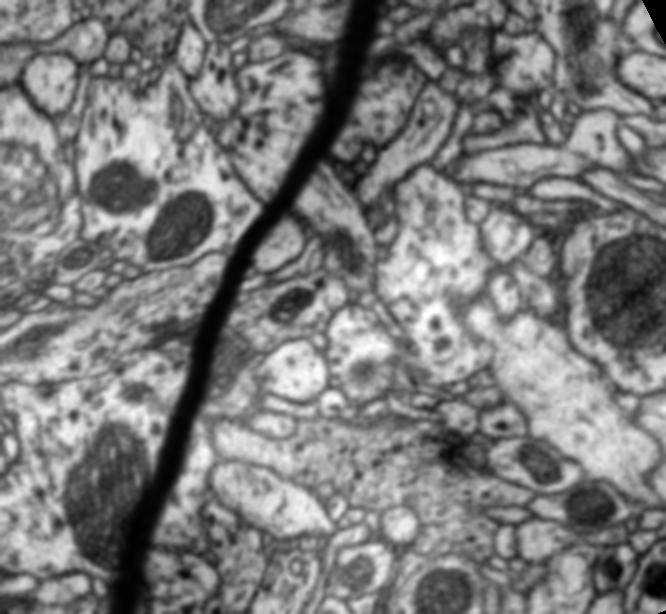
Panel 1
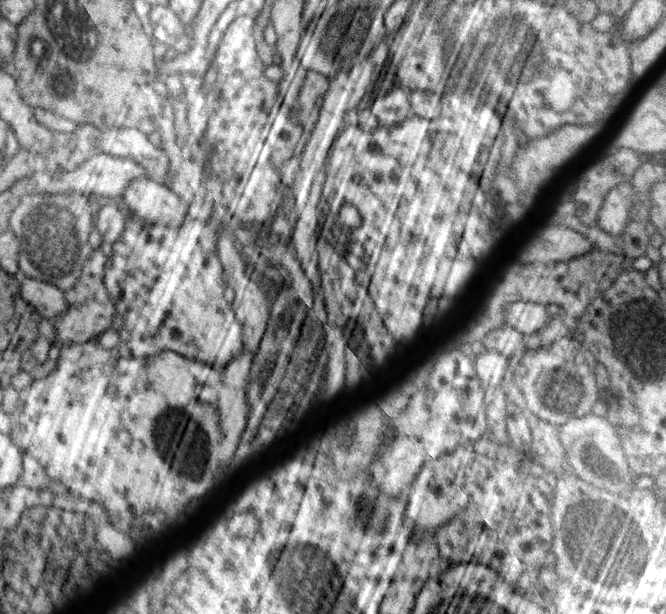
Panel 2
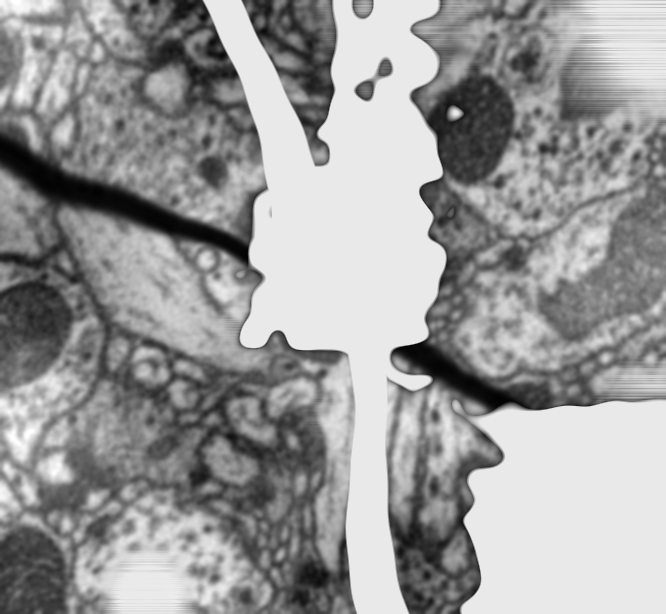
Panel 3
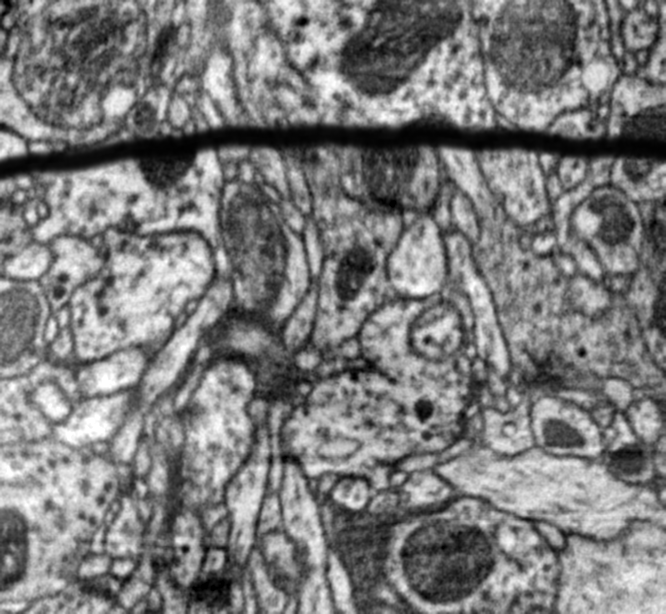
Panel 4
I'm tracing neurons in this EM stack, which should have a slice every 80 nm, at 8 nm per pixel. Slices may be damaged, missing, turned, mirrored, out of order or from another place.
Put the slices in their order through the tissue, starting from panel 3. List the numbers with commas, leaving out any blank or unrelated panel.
3, 1, 4, 2

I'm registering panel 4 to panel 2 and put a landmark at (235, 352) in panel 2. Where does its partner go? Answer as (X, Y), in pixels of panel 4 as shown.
(208, 248)

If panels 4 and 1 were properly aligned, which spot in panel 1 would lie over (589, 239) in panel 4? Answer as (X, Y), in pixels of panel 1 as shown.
(355, 542)

